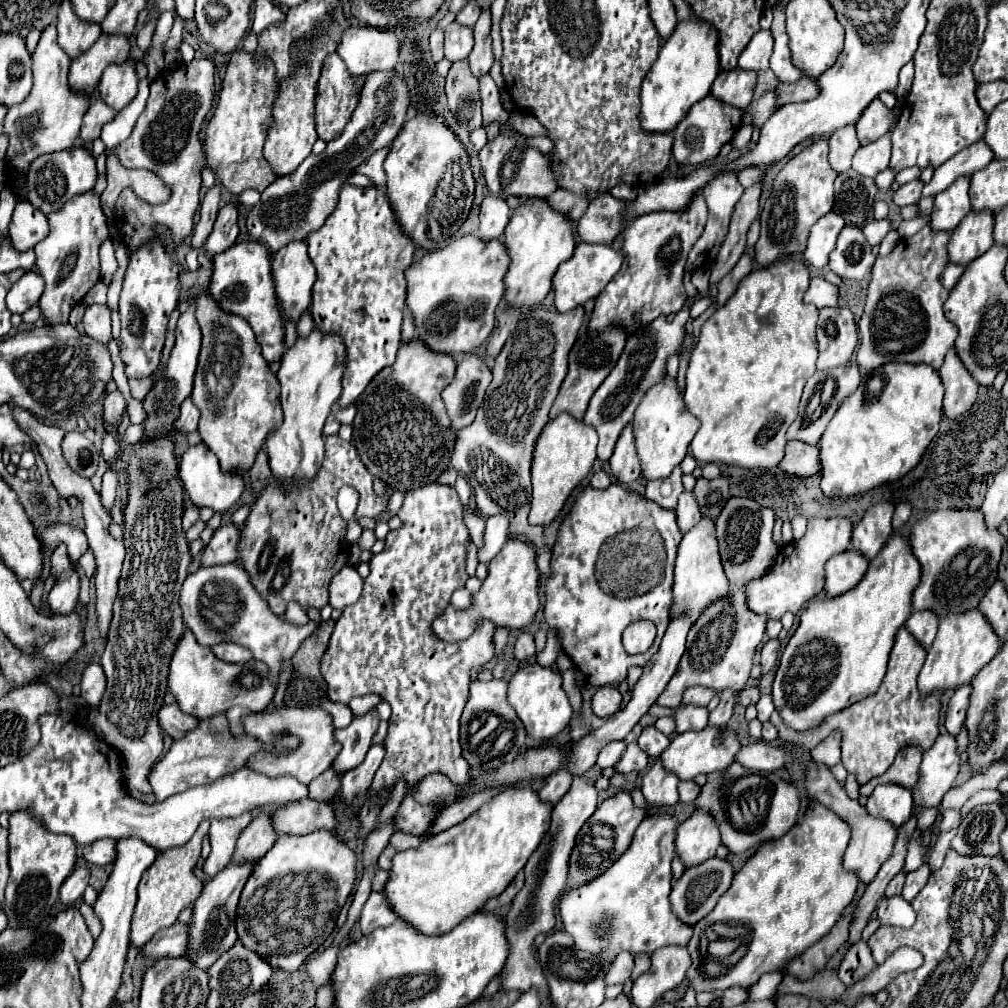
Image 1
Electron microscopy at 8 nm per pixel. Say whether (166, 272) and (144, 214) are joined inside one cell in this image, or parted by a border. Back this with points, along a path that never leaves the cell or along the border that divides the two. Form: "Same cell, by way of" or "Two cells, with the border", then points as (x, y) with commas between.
Two cells, with the border (132, 251), (137, 251), (151, 240), (159, 239), (163, 246), (172, 252)

